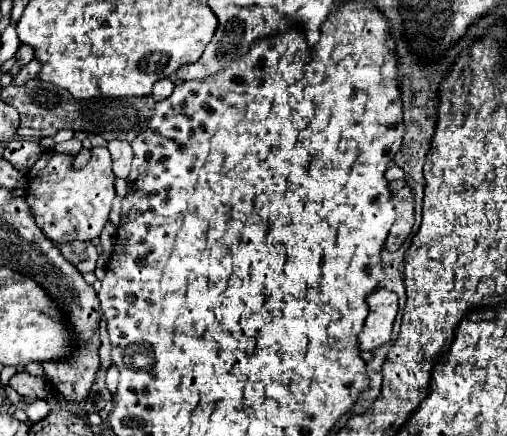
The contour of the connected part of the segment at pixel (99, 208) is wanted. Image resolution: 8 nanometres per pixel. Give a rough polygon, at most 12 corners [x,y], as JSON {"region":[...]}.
{"region":[[44,152],[28,204],[56,242],[94,240],[114,198],[112,158]]}

